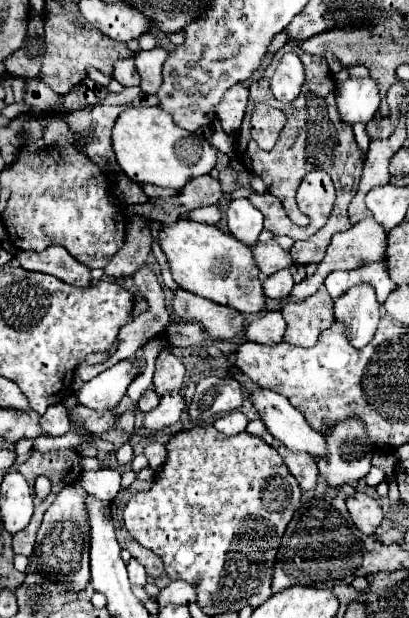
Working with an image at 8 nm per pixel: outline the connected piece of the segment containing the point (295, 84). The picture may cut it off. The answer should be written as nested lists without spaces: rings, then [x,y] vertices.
[[[284,54],[270,78],[270,90],[276,100],[292,102],[304,84],[304,68],[296,54]]]

